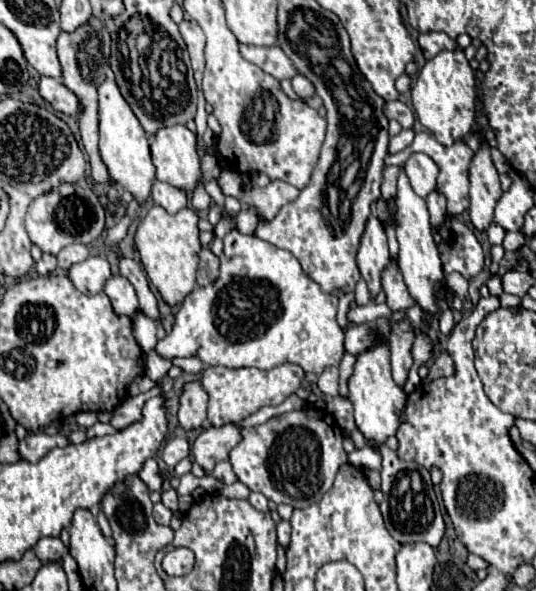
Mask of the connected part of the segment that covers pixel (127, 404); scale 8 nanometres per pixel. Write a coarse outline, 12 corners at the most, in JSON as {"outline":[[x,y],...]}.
{"outline":[[161,388],[127,398],[111,412],[109,424],[119,430],[141,420],[141,408]]}

